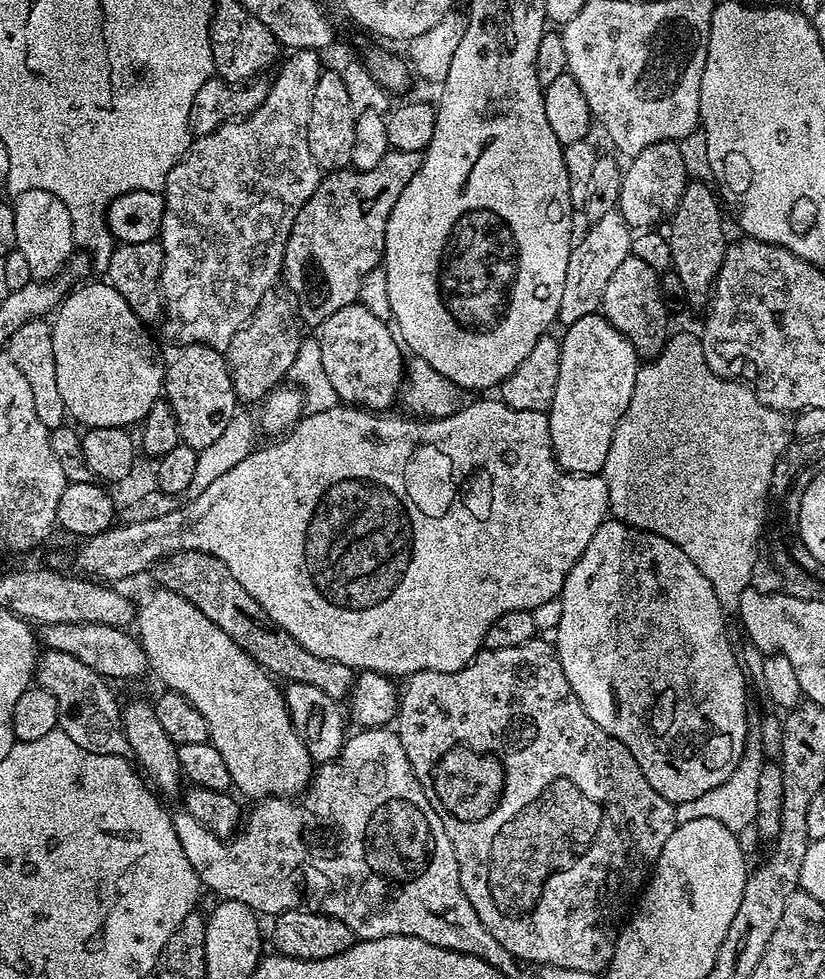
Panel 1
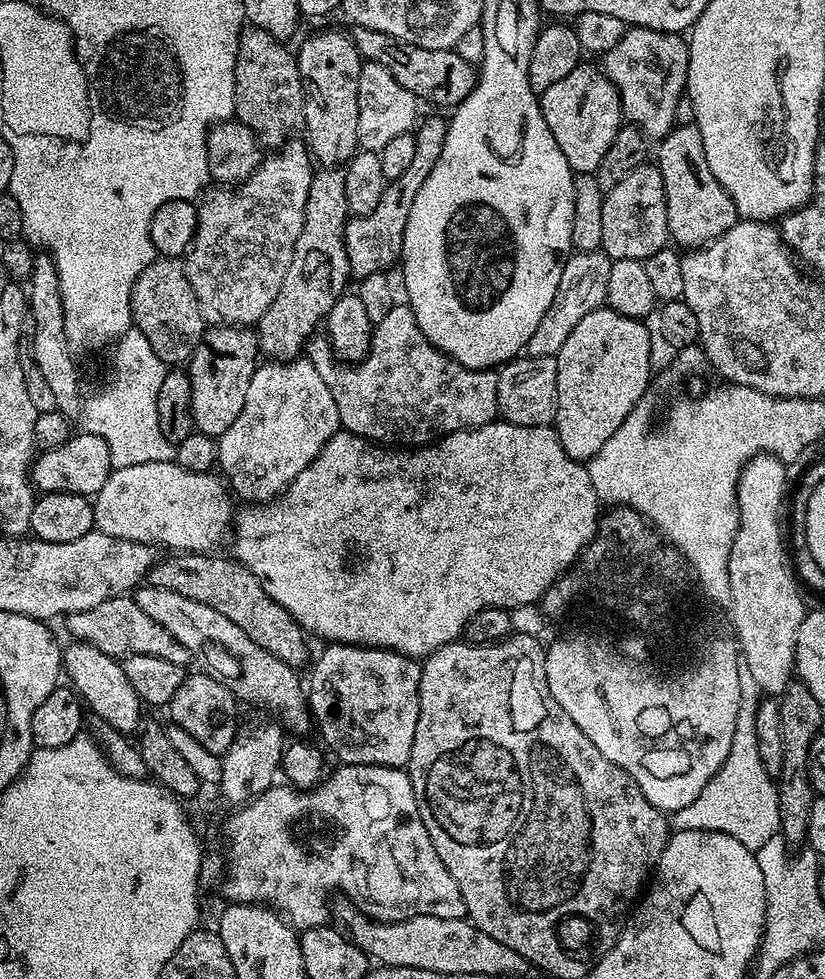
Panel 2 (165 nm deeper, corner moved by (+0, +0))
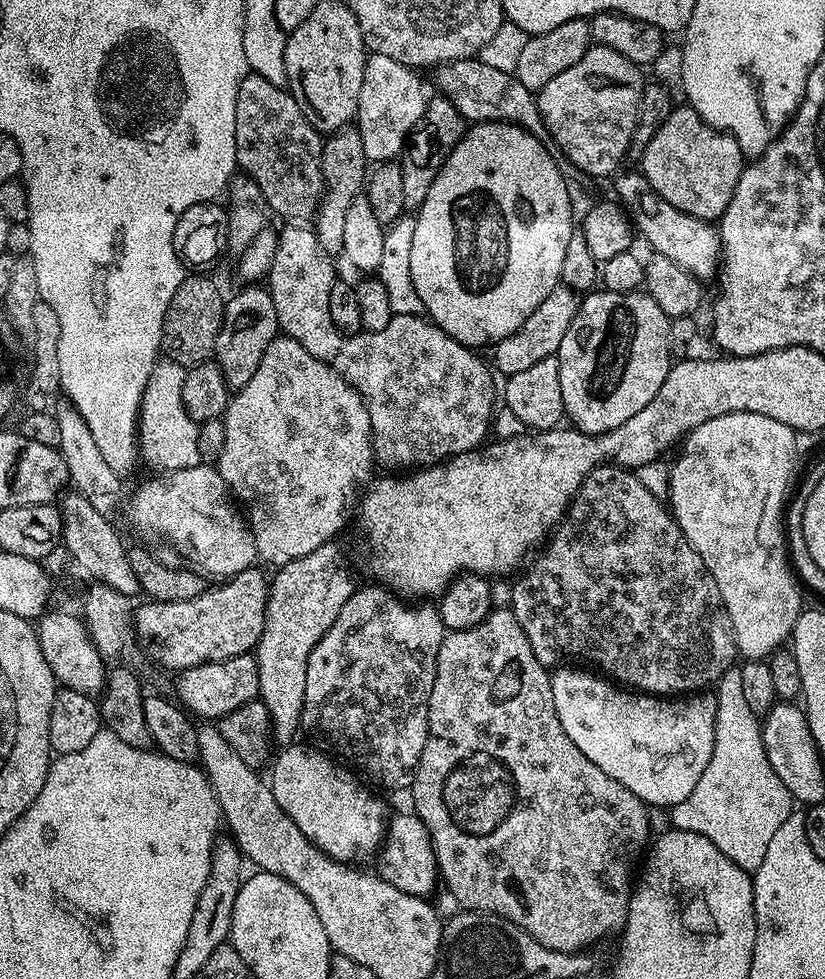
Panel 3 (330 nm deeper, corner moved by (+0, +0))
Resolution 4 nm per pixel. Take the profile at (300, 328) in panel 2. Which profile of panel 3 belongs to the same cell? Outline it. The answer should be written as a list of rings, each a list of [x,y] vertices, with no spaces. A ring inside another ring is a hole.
[[[355,127],[341,128],[339,132],[333,132],[324,140],[322,150],[322,174],[324,175],[325,193],[321,199],[314,217],[314,231],[318,242],[329,254],[339,253],[342,249],[342,234],[344,233],[346,209],[354,202],[356,196],[361,195],[366,184],[366,173],[369,171],[370,161],[362,150],[362,138]]]

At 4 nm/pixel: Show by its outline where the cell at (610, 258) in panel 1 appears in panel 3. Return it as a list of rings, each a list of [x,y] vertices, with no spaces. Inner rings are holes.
[[[557,286],[545,298],[542,306],[538,306],[538,310],[534,310],[534,314],[530,314],[530,318],[526,318],[526,322],[522,322],[522,326],[517,332],[502,338],[491,349],[493,360],[491,363],[494,368],[494,363],[496,363],[495,371],[507,378],[519,374],[530,366],[535,366],[536,363],[542,362],[542,358],[555,356],[557,350],[562,346],[562,338],[566,338],[566,330],[570,330],[570,322],[574,322],[574,318],[578,314],[580,302],[581,297],[573,289]]]

